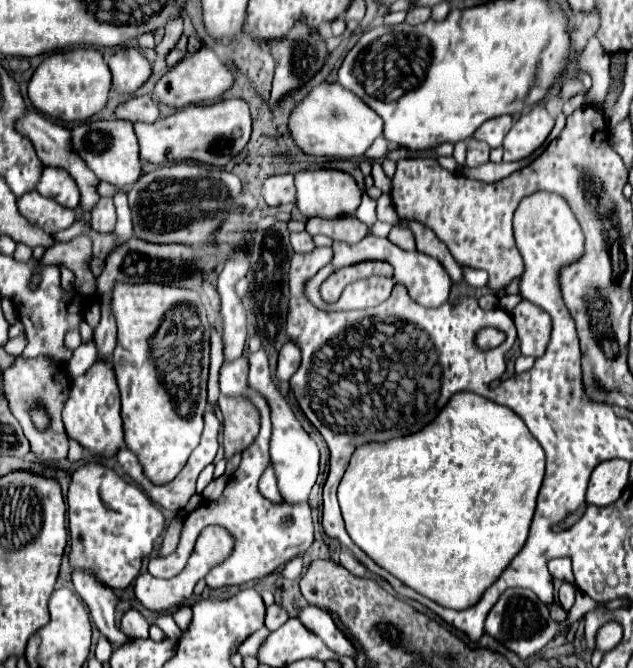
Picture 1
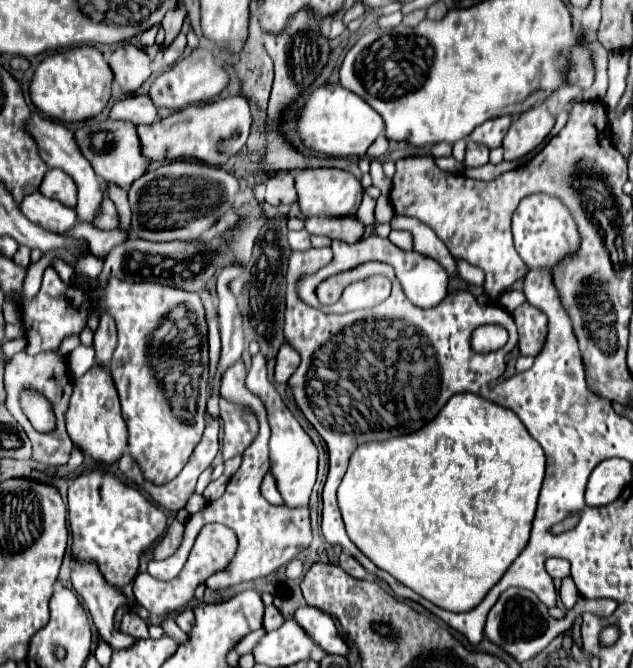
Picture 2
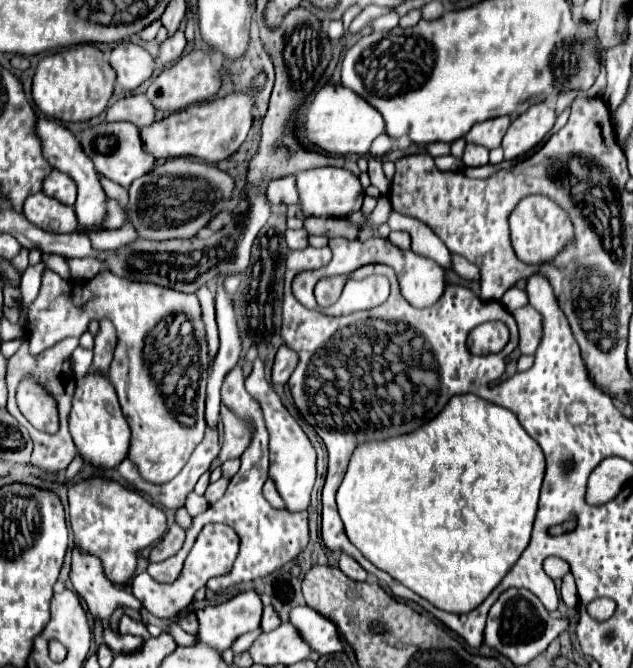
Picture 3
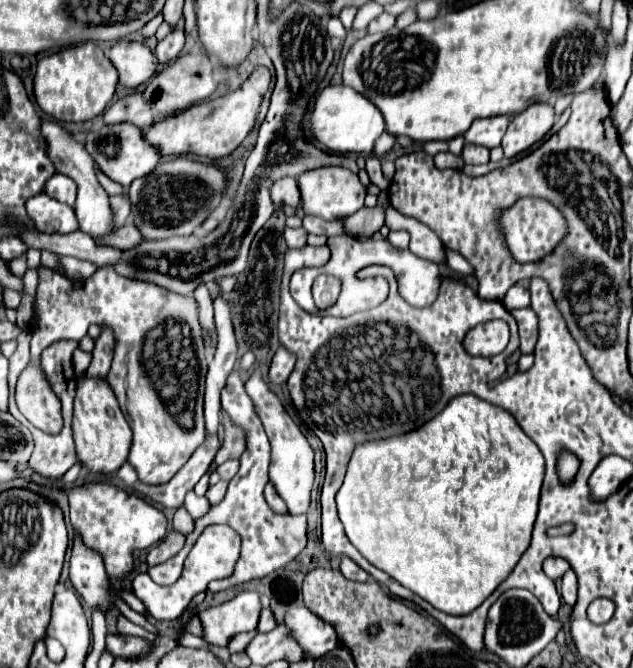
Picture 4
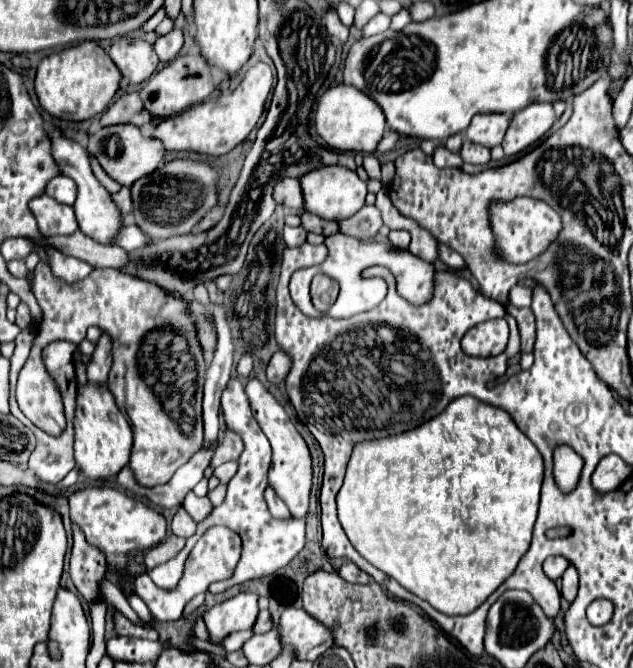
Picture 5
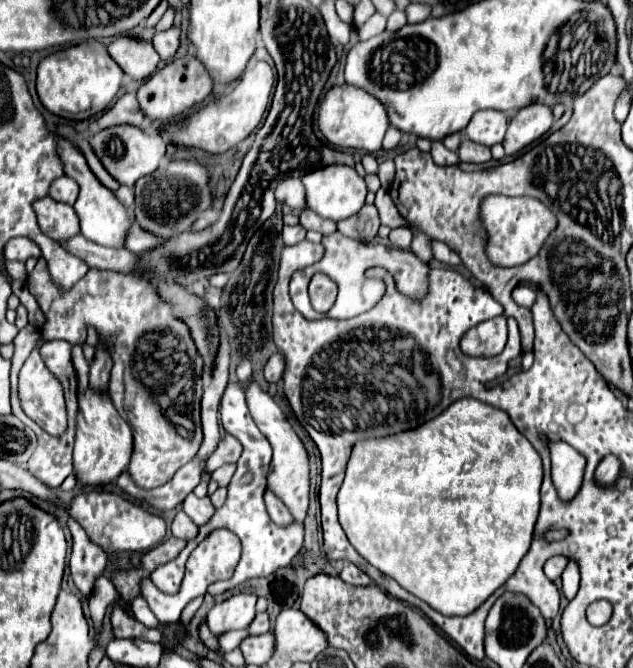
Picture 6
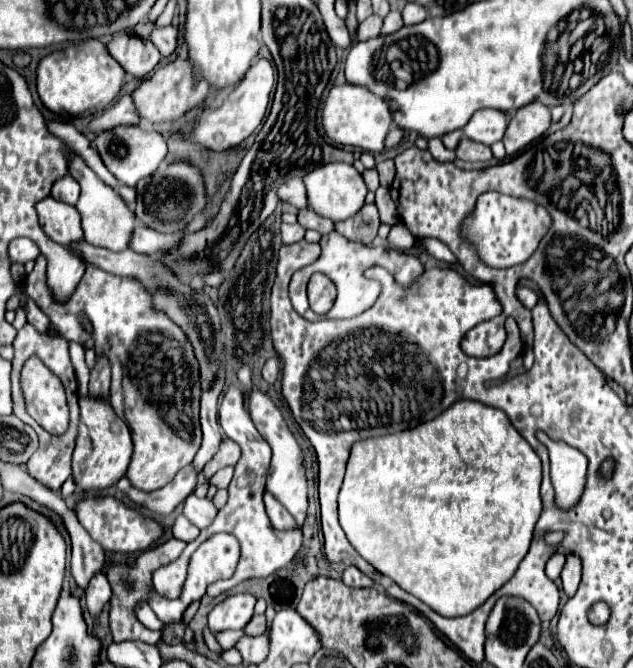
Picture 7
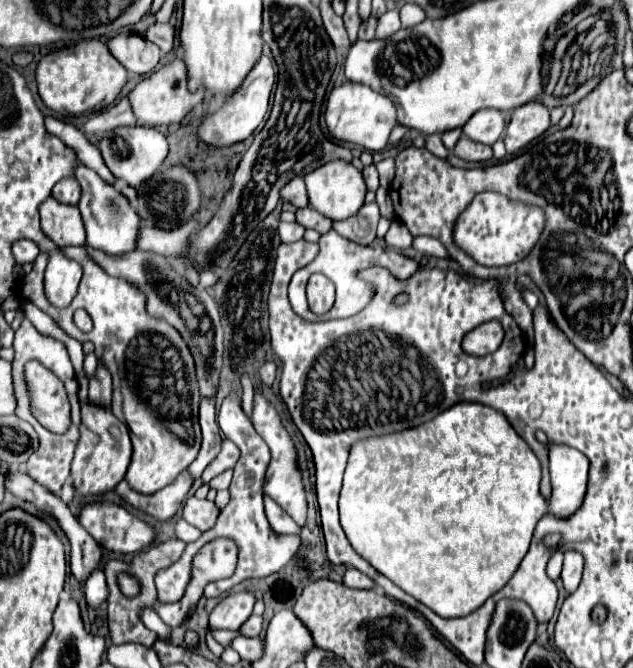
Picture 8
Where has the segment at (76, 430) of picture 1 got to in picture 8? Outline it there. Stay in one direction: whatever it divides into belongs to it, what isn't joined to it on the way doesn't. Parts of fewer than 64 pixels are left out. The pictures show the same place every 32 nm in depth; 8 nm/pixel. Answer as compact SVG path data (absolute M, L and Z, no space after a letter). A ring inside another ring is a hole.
M84 402L82 404L82 424L80 424L80 440L72 460L72 484L78 494L102 494L112 490L124 476L130 464L132 444L130 434L124 422L120 422L110 408L100 408L98 404Z

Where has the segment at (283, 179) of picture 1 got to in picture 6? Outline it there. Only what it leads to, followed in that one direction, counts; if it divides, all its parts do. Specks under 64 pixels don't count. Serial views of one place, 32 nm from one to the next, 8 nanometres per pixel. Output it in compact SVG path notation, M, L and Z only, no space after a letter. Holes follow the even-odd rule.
M284 178L276 188L276 200L290 208L304 210L306 208L306 194L300 178Z

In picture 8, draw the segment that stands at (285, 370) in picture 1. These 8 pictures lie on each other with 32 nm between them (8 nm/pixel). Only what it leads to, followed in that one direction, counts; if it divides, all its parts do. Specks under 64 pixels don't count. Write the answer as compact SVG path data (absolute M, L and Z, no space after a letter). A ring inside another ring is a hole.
M266 362L262 368L260 368L260 378L266 386L272 386L274 378L276 378L276 364L274 362Z

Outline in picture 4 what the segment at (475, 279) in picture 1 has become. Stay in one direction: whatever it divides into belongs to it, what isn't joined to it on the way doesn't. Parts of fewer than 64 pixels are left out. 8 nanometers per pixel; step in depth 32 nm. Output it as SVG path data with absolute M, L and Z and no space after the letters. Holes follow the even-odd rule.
M448 250L446 254L448 254L448 266L450 266L454 272L458 272L458 274L462 274L462 276L474 276L474 268L468 264L468 260L464 260L460 254L456 254L456 252L452 252L452 250Z

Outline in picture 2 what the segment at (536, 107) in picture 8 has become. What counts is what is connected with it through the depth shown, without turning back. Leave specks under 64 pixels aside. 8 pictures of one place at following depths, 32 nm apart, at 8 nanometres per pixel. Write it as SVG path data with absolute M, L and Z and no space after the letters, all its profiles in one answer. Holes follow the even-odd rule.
M544 104L532 106L518 120L512 122L504 136L504 160L518 160L538 148L554 128L554 116Z

